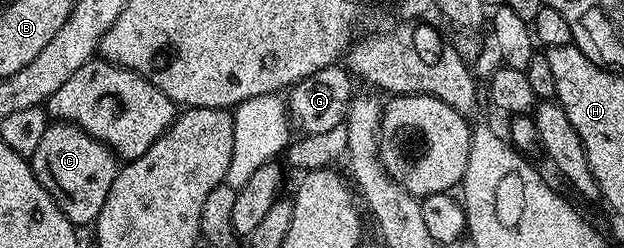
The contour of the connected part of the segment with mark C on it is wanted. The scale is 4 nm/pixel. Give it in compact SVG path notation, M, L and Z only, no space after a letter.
M67 120L51 122L47 130L43 130L43 139L31 163L35 178L39 178L43 190L51 194L59 210L63 210L75 226L92 225L96 221L99 210L103 210L103 202L107 202L107 190L111 190L111 182L115 182L119 167L113 149Z

